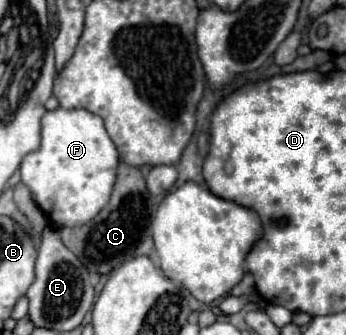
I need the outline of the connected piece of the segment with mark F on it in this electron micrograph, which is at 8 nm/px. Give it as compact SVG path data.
M62 107L44 113L40 149L34 153L28 153L20 165L22 183L32 191L34 201L44 209L50 223L56 227L76 227L96 217L98 211L110 199L112 185L116 181L116 169L118 169L118 151L104 129L104 121L86 109L68 111Z

